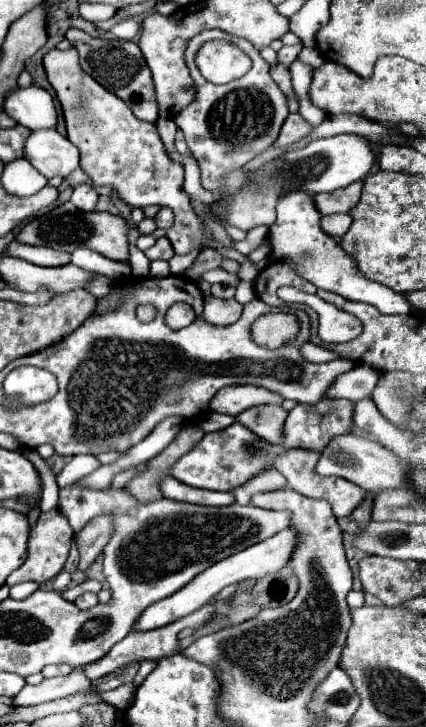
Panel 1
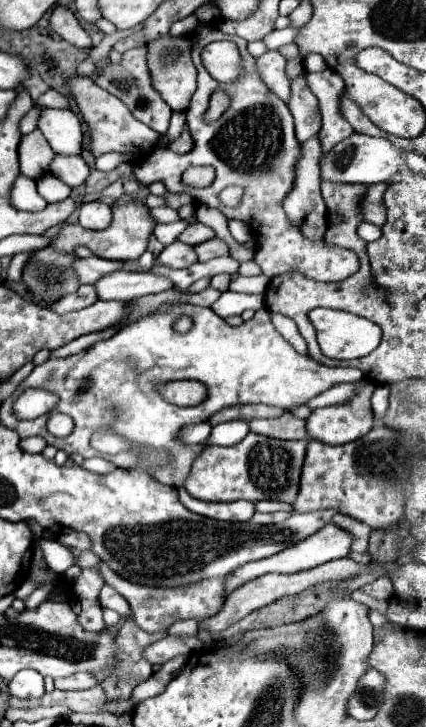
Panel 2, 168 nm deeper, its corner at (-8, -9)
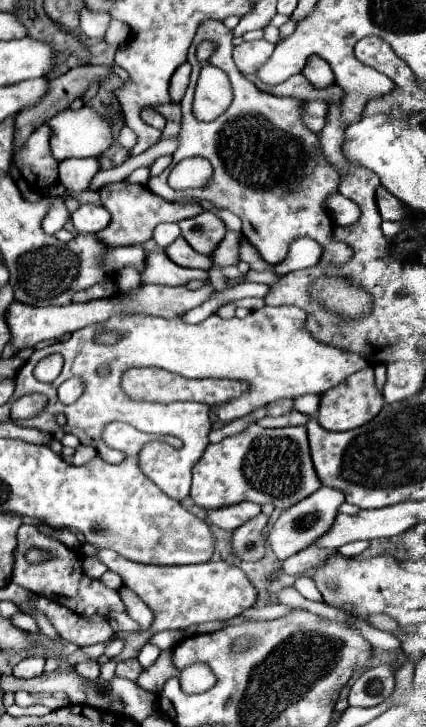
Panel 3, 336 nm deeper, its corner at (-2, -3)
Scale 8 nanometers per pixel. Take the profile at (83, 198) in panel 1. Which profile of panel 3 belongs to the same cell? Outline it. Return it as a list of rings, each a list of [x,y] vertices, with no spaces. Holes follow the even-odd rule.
[[[80,205],[72,213],[76,233],[98,233],[110,223],[110,213],[102,205]]]

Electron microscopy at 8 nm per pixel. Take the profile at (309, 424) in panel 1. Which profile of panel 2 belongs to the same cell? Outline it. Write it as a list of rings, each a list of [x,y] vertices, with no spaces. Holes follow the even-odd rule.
[[[374,383],[366,385],[372,387],[360,389],[358,395],[344,405],[314,409],[306,419],[308,437],[318,439],[326,445],[342,445],[364,437],[374,425],[370,397],[376,389]]]

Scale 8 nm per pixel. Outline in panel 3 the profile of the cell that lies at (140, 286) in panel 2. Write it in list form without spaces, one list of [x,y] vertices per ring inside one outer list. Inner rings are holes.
[[[150,251],[146,257],[146,269],[142,273],[142,283],[158,283],[158,285],[186,285],[188,281],[208,281],[208,271],[180,267],[168,259],[164,251]]]

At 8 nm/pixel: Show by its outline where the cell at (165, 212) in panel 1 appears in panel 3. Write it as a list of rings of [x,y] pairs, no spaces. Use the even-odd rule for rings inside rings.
[[[204,211],[192,219],[184,219],[178,225],[182,229],[182,237],[190,243],[190,247],[208,257],[216,249],[216,243],[220,243],[228,231],[224,221],[210,211]]]

